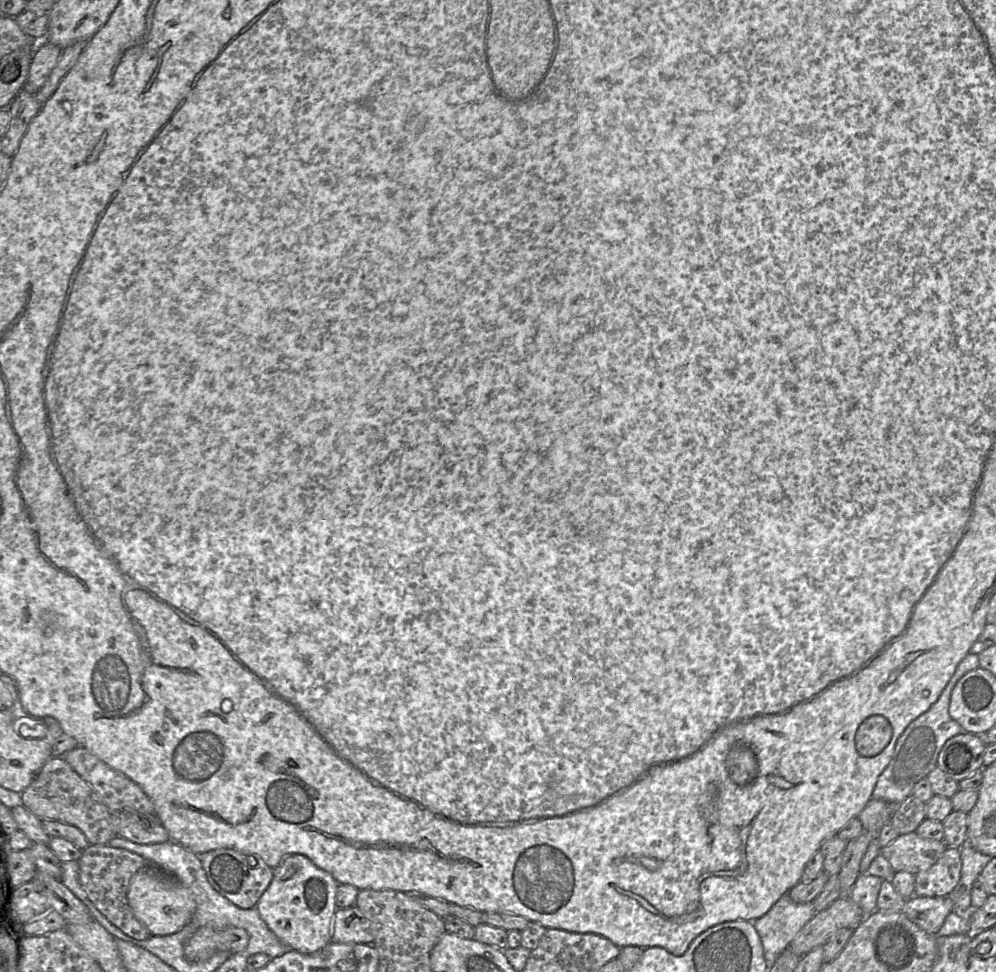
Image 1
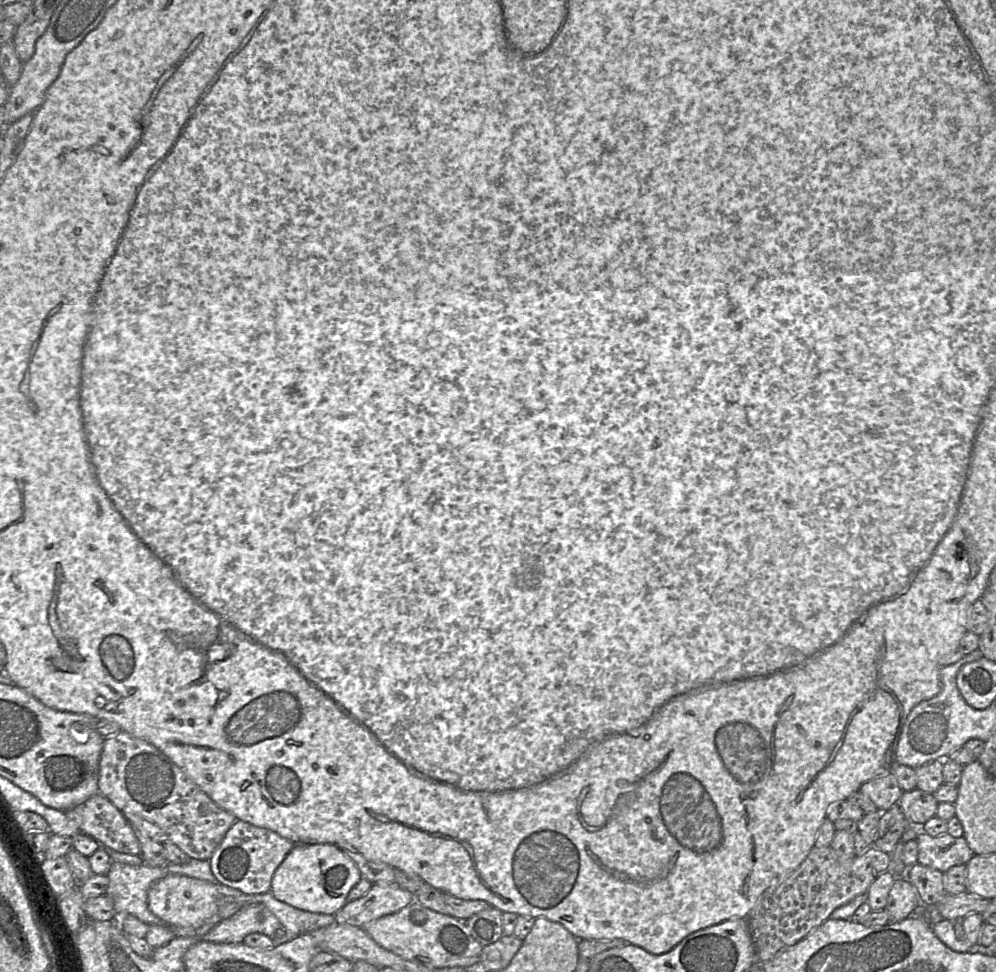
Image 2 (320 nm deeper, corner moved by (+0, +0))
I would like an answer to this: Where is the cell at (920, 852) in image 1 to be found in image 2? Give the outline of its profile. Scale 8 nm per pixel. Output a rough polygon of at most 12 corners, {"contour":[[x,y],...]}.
{"contour":[[921,833],[918,863],[944,873],[975,855],[966,839]]}

